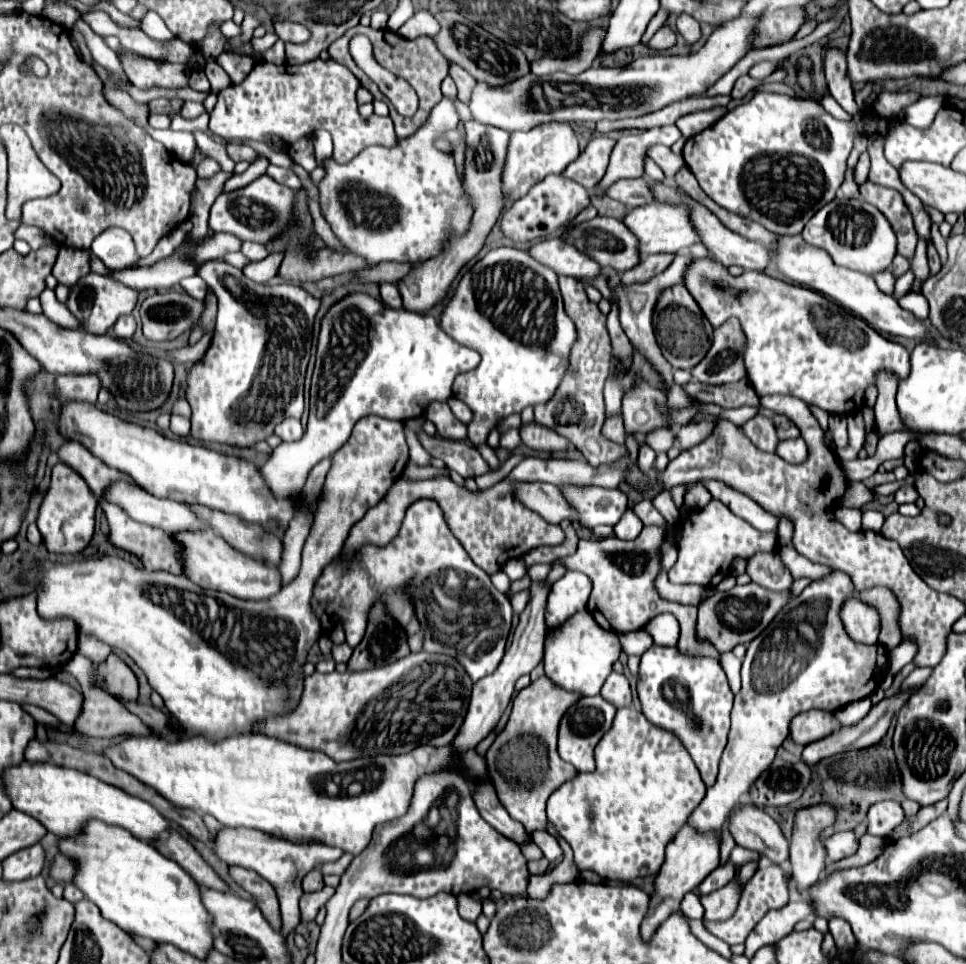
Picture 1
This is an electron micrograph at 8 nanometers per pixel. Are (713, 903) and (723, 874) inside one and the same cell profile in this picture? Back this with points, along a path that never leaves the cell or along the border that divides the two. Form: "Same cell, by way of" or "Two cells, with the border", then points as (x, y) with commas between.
Two cells, with the border (702, 895), (711, 894), (712, 892), (715, 892), (716, 890), (723, 888), (724, 886), (726, 886), (726, 884), (729, 884), (735, 878)

